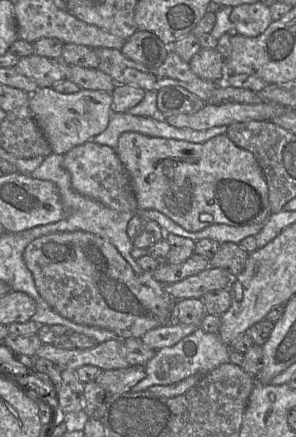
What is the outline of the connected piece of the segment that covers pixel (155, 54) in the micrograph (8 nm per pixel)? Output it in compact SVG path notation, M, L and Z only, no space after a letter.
M137 30L125 40L121 52L144 66L158 67L165 61L170 50L171 47L165 45L152 32Z

